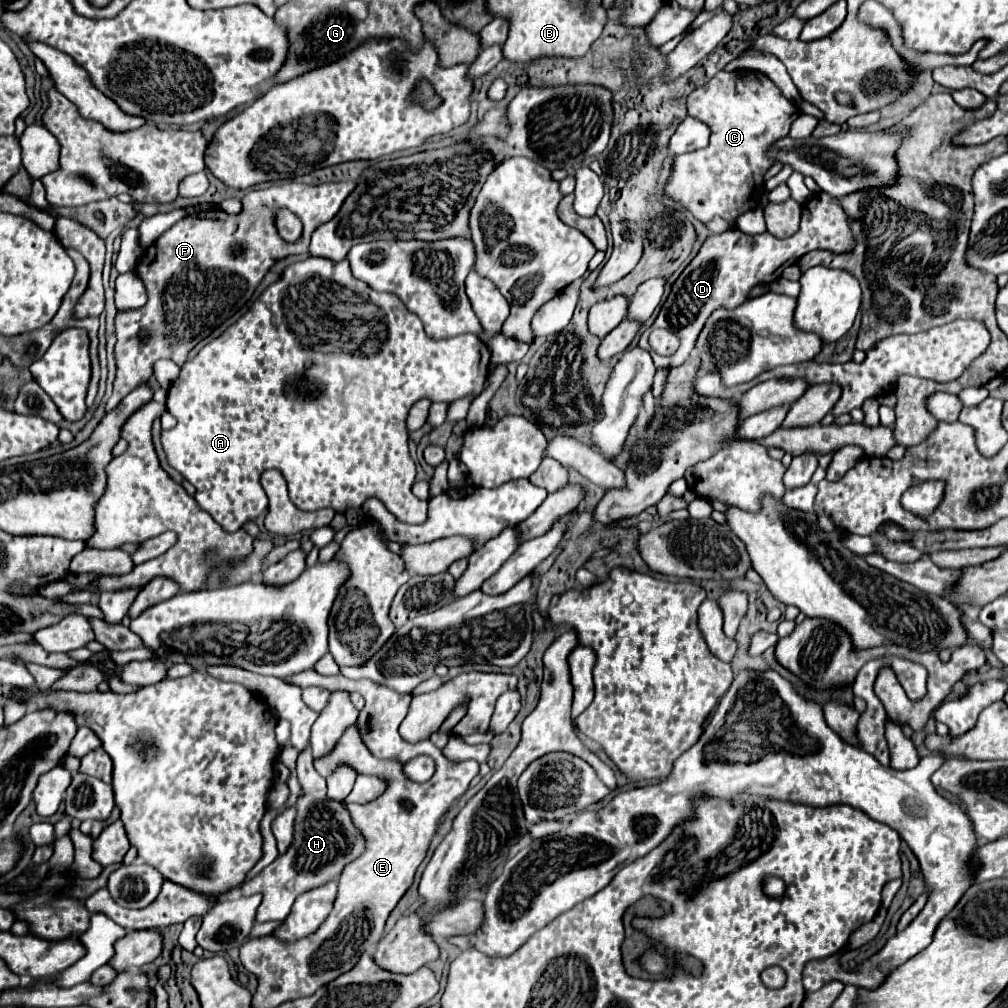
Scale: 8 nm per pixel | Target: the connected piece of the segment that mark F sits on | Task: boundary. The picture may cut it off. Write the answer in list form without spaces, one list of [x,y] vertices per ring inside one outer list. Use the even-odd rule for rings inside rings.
[[[287,182],[245,194],[243,210],[239,214],[227,214],[223,210],[217,210],[215,214],[191,214],[167,230],[153,244],[153,262],[145,262],[143,256],[137,264],[137,276],[147,288],[147,304],[135,310],[123,310],[115,316],[117,378],[107,410],[113,410],[119,400],[151,378],[155,360],[169,358],[181,366],[195,344],[207,338],[223,320],[229,320],[247,302],[247,298],[253,296],[257,284],[273,266],[273,260],[309,252],[313,230],[329,222],[339,212],[355,184],[357,182],[329,182],[309,186]],[[281,208],[291,210],[303,222],[303,234],[293,244],[275,234],[273,220],[275,212]],[[141,332],[149,334],[147,340],[141,340]]]

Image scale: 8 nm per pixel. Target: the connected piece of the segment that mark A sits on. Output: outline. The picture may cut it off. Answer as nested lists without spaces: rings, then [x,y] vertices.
[[[309,256],[301,262],[289,264],[283,270],[281,278],[261,294],[261,298],[249,308],[247,314],[243,314],[235,324],[231,324],[221,336],[205,344],[193,360],[187,360],[183,364],[175,386],[169,388],[169,398],[167,398],[167,410],[177,418],[177,426],[173,430],[161,432],[161,444],[169,464],[195,486],[197,490],[195,500],[199,508],[209,512],[211,518],[225,532],[237,532],[245,522],[257,518],[267,510],[269,501],[259,482],[259,476],[269,468],[277,468],[285,476],[285,480],[289,482],[289,498],[299,510],[313,512],[321,508],[333,508],[335,512],[347,512],[351,508],[361,508],[361,504],[369,496],[375,496],[387,506],[387,510],[393,512],[393,516],[399,522],[423,524],[427,520],[427,500],[421,502],[411,494],[411,486],[415,482],[415,462],[409,456],[409,434],[405,428],[405,418],[411,406],[423,398],[431,402],[445,402],[445,404],[451,404],[467,396],[477,398],[485,388],[489,360],[491,360],[489,348],[475,334],[461,334],[451,340],[429,338],[425,334],[423,322],[413,312],[409,312],[407,306],[403,306],[395,294],[377,292],[365,282],[357,280],[349,270],[347,260],[333,262],[319,256]]]

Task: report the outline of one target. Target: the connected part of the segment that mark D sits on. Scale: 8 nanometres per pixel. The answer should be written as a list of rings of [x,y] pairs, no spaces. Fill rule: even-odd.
[[[825,192],[811,196],[811,200],[803,204],[801,226],[789,238],[775,238],[769,232],[749,236],[749,234],[743,234],[739,228],[729,228],[721,234],[713,234],[701,244],[697,256],[685,266],[685,270],[673,282],[667,302],[661,306],[661,312],[655,318],[655,324],[647,332],[643,332],[639,346],[643,350],[649,350],[657,368],[679,366],[689,358],[697,336],[713,310],[735,308],[737,304],[741,304],[747,298],[747,292],[751,292],[753,286],[769,284],[769,282],[777,280],[781,276],[781,268],[795,264],[803,254],[811,252],[811,250],[847,252],[851,248],[853,248],[853,236],[851,236],[851,230],[847,224],[847,214]],[[655,328],[665,328],[679,338],[681,344],[675,354],[659,356],[657,352],[653,352],[647,338],[649,338],[649,332]]]

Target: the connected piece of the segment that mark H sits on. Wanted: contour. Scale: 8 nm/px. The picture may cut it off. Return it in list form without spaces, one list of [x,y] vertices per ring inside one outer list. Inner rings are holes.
[[[311,748],[299,754],[297,758],[297,780],[301,786],[301,796],[297,798],[297,814],[295,814],[295,832],[291,848],[281,854],[275,862],[263,868],[253,880],[241,886],[241,894],[251,896],[261,892],[263,902],[257,908],[257,922],[283,922],[291,906],[295,904],[297,896],[319,888],[331,880],[339,880],[345,864],[355,860],[365,852],[365,840],[359,828],[355,828],[351,814],[343,806],[343,802],[331,800],[327,796],[325,778],[319,776],[313,768],[313,754]]]

